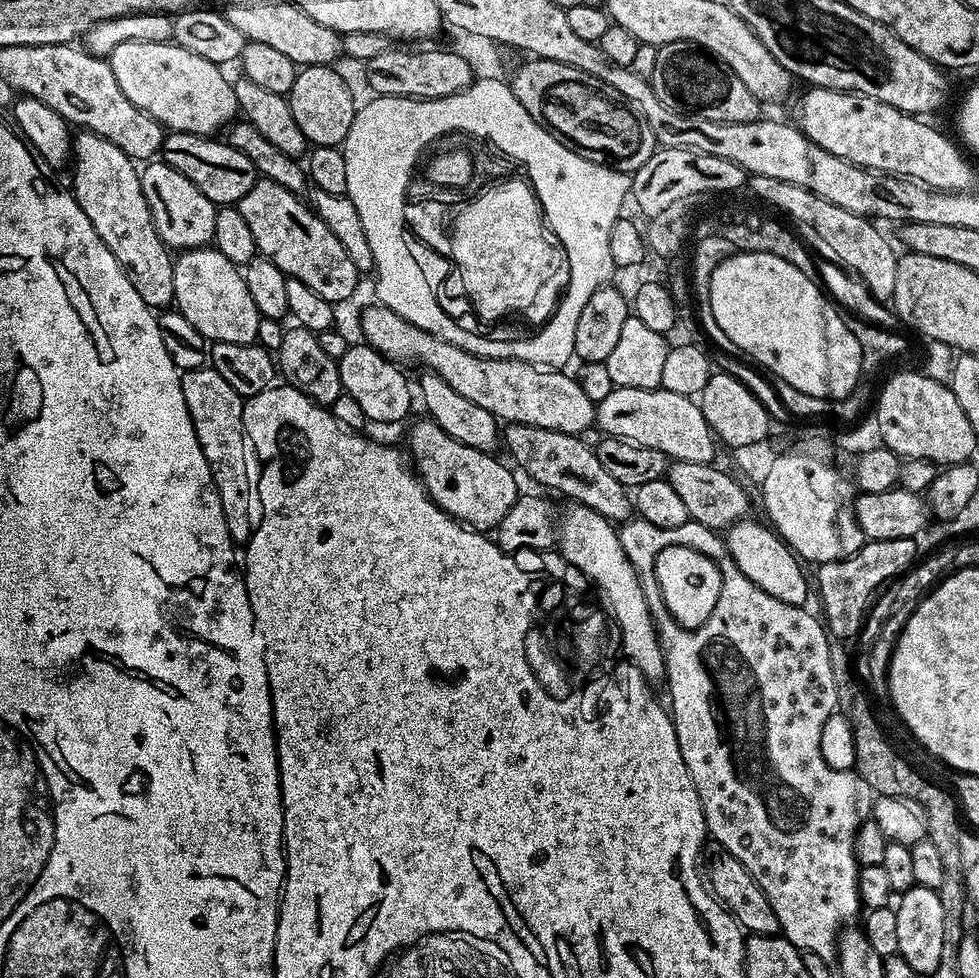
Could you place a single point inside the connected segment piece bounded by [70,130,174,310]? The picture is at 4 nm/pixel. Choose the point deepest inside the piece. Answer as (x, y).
(106, 183)

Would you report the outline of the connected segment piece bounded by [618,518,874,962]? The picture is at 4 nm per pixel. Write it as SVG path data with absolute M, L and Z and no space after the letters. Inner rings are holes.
M639 518L625 520L619 525L620 541L622 550L626 550L626 558L634 566L638 578L642 582L642 590L646 594L646 604L650 606L652 622L656 626L656 632L660 636L660 645L664 647L664 676L668 680L668 696L672 699L670 703L670 715L672 725L678 738L678 746L682 750L682 758L686 762L686 770L698 790L698 798L702 802L704 820L708 823L708 836L716 839L720 843L719 847L728 852L754 878L754 882L766 894L774 914L778 914L780 932L785 940L799 946L804 952L818 954L818 958L829 962L835 961L838 956L838 943L836 939L840 936L840 931L847 924L857 923L862 912L862 901L860 898L860 868L856 859L856 833L860 830L860 825L869 819L872 814L874 803L874 788L868 784L859 772L843 772L834 770L826 766L826 758L822 758L820 743L822 742L822 726L826 718L830 718L832 713L837 711L836 683L834 682L834 670L830 666L830 646L828 645L829 633L825 625L819 619L816 620L807 611L807 607L798 604L787 604L778 602L766 590L754 586L742 570L732 560L728 553L728 546L725 537L717 529L702 526L696 520L689 518L682 522L682 526L654 526L654 522L646 522ZM666 546L686 546L706 554L706 558L715 560L718 570L722 574L722 590L718 594L718 606L714 606L714 614L702 626L697 628L684 628L673 616L668 613L668 608L662 598L662 590L658 586L656 577L656 559Z

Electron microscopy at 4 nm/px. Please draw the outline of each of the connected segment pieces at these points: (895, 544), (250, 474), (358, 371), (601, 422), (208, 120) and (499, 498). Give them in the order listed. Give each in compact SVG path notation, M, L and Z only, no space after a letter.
M890 538L889 540L870 540L865 542L852 556L845 560L835 560L819 565L815 569L814 588L820 591L820 604L824 607L823 623L831 635L841 640L851 641L851 636L860 632L864 615L876 596L876 591L887 580L895 581L917 563L915 539Z
M211 366L187 369L181 375L180 381L182 398L186 398L186 410L190 410L196 437L202 446L202 454L206 454L206 462L210 466L210 474L218 490L218 498L222 498L222 514L226 514L226 530L230 530L230 538L237 545L247 545L254 527L254 505L257 503L256 483L260 477L260 460L244 429L245 397L238 395L234 386L230 386L230 382L226 382L226 378L222 378L222 374L218 374Z
M353 343L346 350L346 354L342 354L338 363L344 387L343 395L354 398L354 402L362 406L365 421L377 420L380 424L396 424L411 410L412 396L414 400L413 385L411 388L407 378L396 369L399 367L381 352L377 352L371 344Z
M613 387L606 398L596 405L595 427L601 428L604 436L616 436L619 440L631 440L634 444L650 446L654 450L662 450L669 461L713 463L718 441L712 435L712 428L706 422L699 403L691 396L670 394L665 388L617 388Z
M122 42L122 46L114 46L111 56L107 57L109 66L114 70L114 78L118 78L118 86L138 110L146 110L150 118L154 118L165 129L174 132L189 132L195 136L211 137L219 130L227 129L237 119L236 95L232 89L233 81L224 77L225 69L221 65L201 58L198 54L190 54L190 50L182 50L175 42L159 44L158 42Z
M431 418L423 419L409 430L408 448L412 451L410 460L414 471L428 495L453 520L459 520L473 530L496 529L516 501L517 473L507 463L504 465L495 460L492 452L466 446L450 438L450 434Z

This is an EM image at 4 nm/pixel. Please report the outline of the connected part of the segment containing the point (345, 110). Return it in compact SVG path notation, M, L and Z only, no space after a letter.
M309 64L301 67L294 78L294 86L287 92L290 114L302 129L309 145L337 147L343 145L346 134L358 111L358 100L352 97L348 84L336 73L335 67L326 64Z

